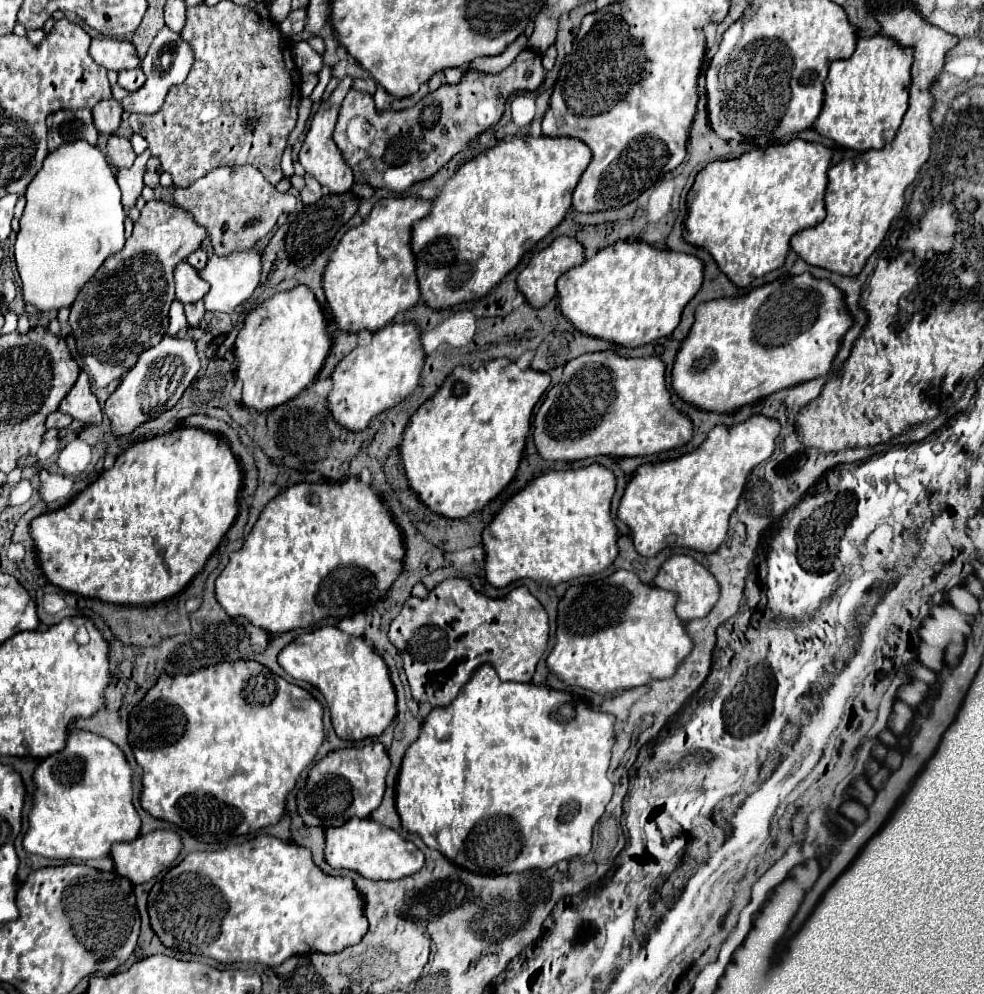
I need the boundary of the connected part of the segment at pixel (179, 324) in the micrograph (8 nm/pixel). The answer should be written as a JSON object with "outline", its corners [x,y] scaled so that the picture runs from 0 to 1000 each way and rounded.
{"outline":[[[177,302],[175,308],[173,308],[173,328],[171,328],[171,336],[173,338],[187,336],[189,330],[191,330],[191,326],[189,326],[189,318],[187,318],[187,308],[181,302]]]}

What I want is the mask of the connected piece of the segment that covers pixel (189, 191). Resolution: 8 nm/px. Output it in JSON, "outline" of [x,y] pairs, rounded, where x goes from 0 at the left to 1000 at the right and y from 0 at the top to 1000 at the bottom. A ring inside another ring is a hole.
{"outline":[[[258,167],[220,169],[191,189],[177,189],[177,207],[193,213],[197,223],[207,227],[217,254],[230,256],[254,249],[274,235],[287,213],[297,213],[301,199],[293,193],[283,193]]]}

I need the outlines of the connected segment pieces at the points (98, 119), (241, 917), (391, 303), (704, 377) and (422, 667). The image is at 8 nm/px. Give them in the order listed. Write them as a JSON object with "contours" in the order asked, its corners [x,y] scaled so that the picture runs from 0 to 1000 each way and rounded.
{"contours":[[[[112,99],[112,101],[104,101],[96,107],[93,115],[96,115],[96,125],[102,133],[116,133],[122,125],[122,119],[124,119],[124,105],[122,101],[118,99]]],[[[270,839],[220,857],[193,857],[154,891],[150,920],[157,940],[169,954],[211,962],[222,968],[264,968],[270,972],[283,972],[307,958],[346,958],[362,950],[374,936],[368,901],[356,883],[329,879],[317,867],[313,853]]],[[[423,197],[388,199],[366,227],[356,229],[348,237],[327,276],[327,290],[343,332],[386,332],[398,324],[404,314],[417,312],[427,302],[425,280],[421,278],[417,235],[419,225],[435,217],[437,209],[437,201]]],[[[821,274],[787,282],[762,292],[752,300],[730,300],[715,304],[707,310],[701,336],[695,340],[687,356],[683,392],[695,404],[717,414],[748,412],[791,392],[839,378],[852,354],[852,342],[856,342],[856,334],[860,334],[864,326],[866,320],[860,312],[856,294],[841,282],[829,282]]],[[[457,581],[445,588],[433,602],[415,602],[409,616],[398,624],[394,634],[396,646],[407,654],[411,664],[409,672],[415,680],[415,688],[423,706],[435,706],[439,712],[455,710],[457,704],[467,696],[470,688],[476,686],[480,676],[492,668],[504,672],[510,684],[539,686],[543,672],[557,648],[557,618],[551,608],[537,596],[535,590],[522,592],[514,602],[500,604],[486,598],[476,584]]]]}

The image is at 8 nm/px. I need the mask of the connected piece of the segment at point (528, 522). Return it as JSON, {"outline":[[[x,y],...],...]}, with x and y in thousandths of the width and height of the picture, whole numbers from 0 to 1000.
{"outline":[[[612,467],[591,469],[585,473],[561,473],[543,481],[535,491],[522,497],[490,533],[492,577],[496,588],[512,592],[524,584],[539,581],[543,586],[571,588],[593,577],[608,577],[628,559],[626,529],[620,519],[620,507],[626,493],[624,477]]]}

